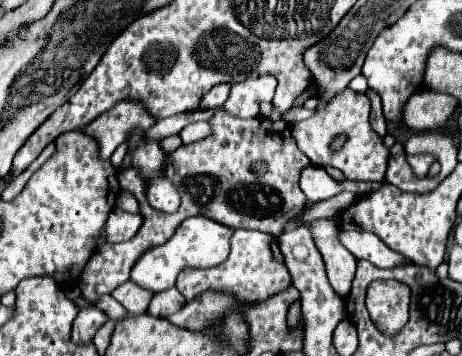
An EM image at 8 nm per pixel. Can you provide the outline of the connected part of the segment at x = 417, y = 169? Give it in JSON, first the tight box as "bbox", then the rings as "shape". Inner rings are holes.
{"bbox":[406,154,438,178],"shape":[[[424,154],[422,156],[406,156],[406,160],[408,160],[412,172],[416,174],[416,178],[426,178],[430,166],[434,162],[438,162],[438,158],[434,154],[428,154],[428,156],[424,156]]]}

